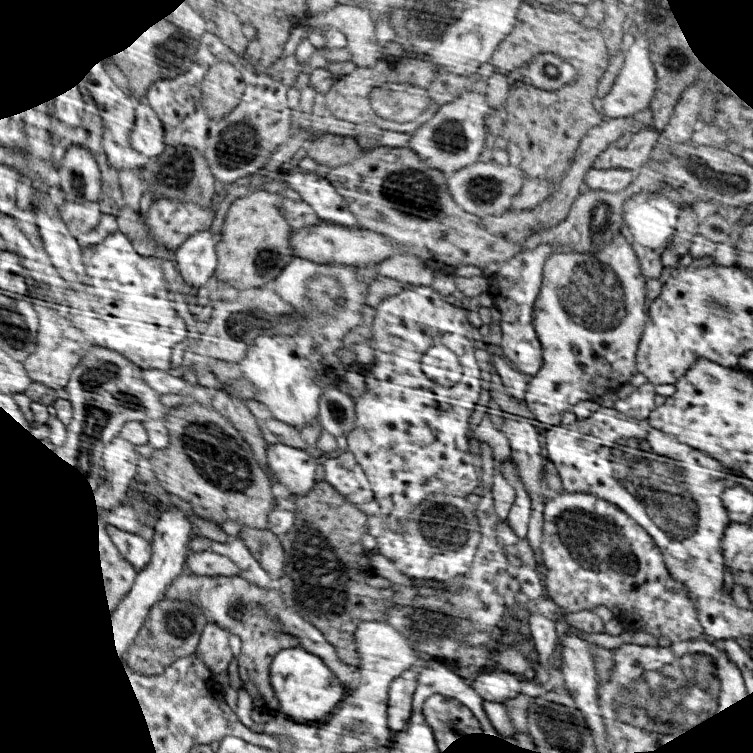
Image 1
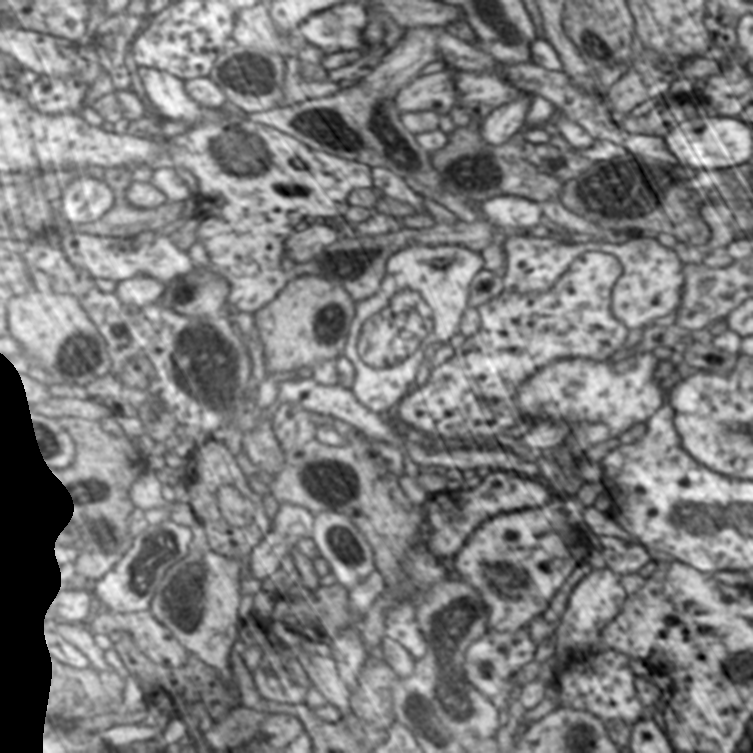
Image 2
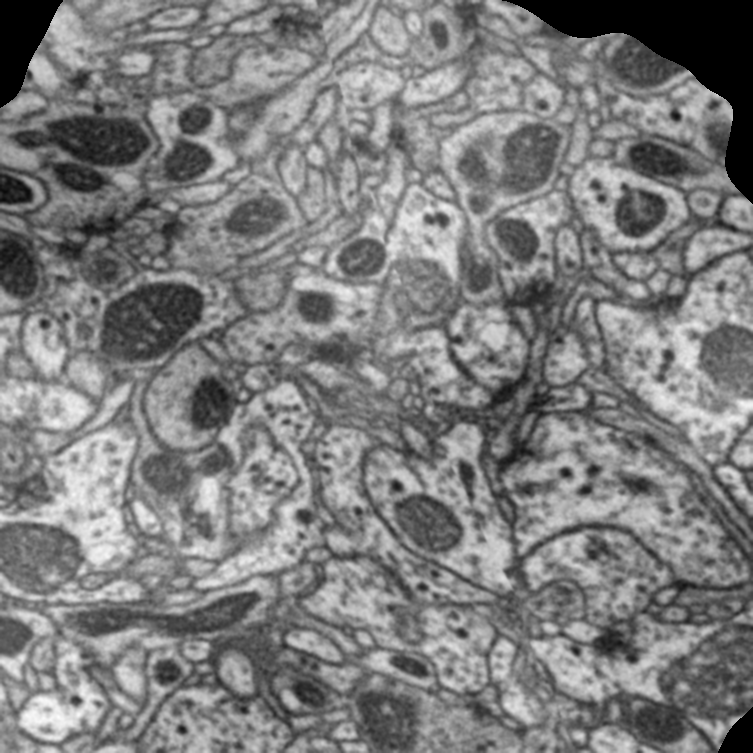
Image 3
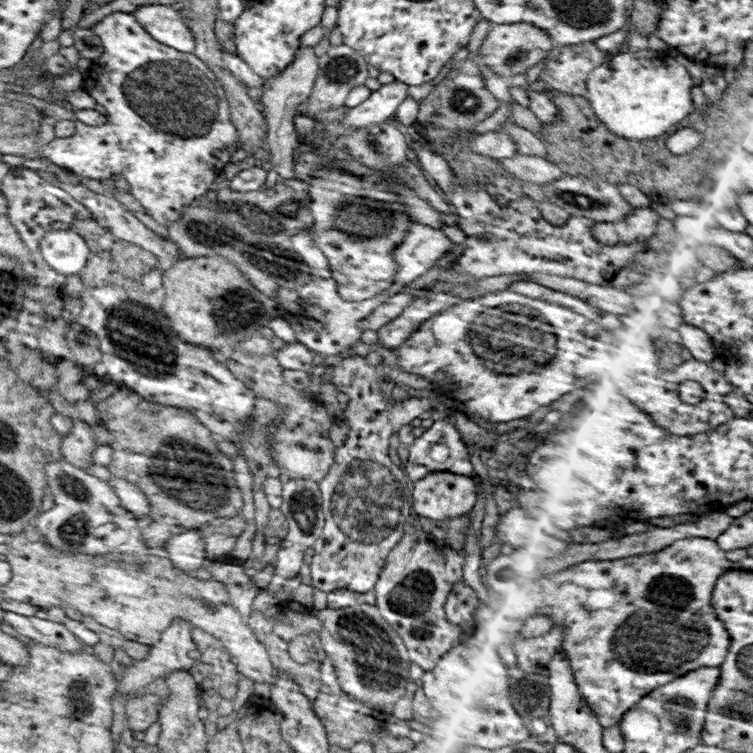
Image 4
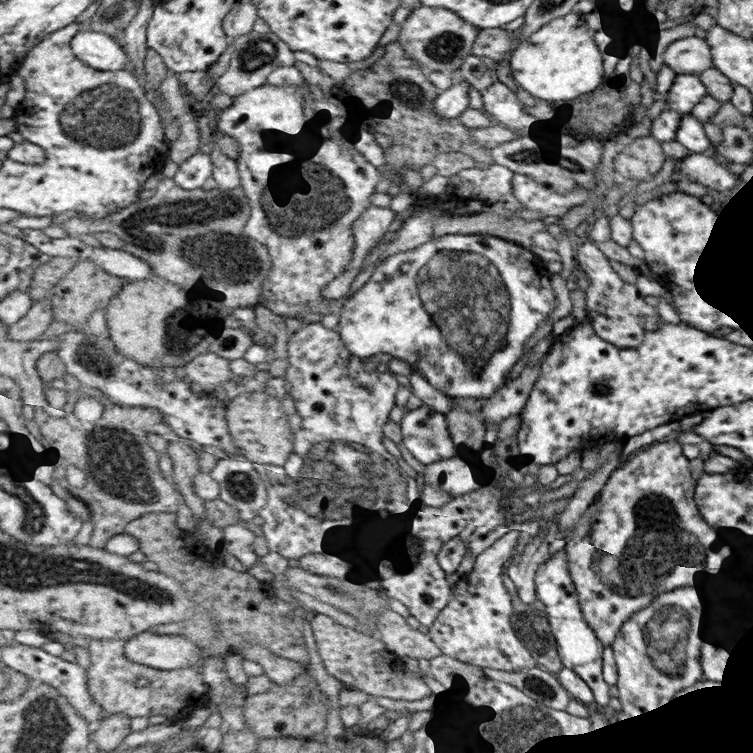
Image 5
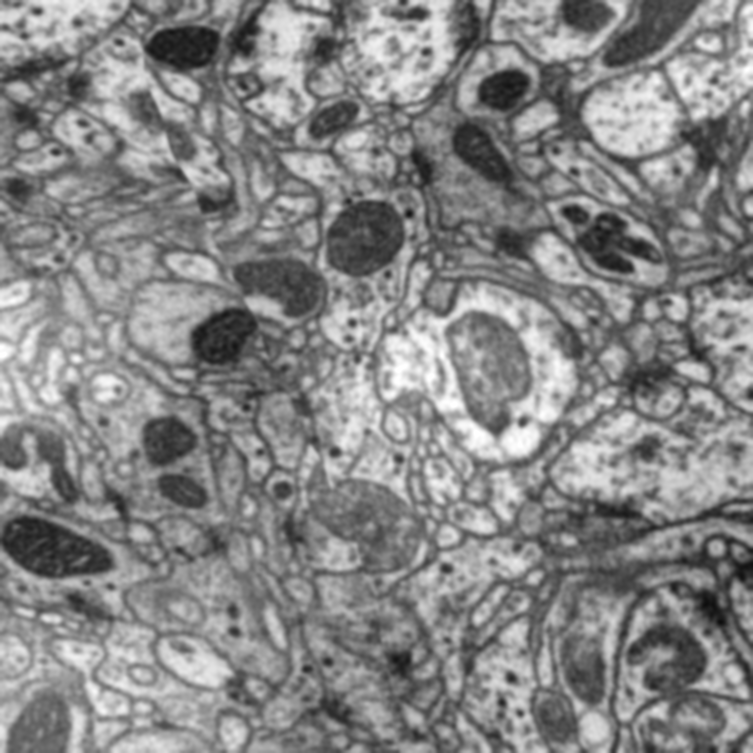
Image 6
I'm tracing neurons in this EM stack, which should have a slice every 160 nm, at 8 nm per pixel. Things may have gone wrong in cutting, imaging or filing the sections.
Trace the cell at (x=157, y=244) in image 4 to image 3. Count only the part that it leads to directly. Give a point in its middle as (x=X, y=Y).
(x=33, y=402)

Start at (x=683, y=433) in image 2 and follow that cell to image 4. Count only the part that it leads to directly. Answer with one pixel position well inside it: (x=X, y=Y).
(x=650, y=385)

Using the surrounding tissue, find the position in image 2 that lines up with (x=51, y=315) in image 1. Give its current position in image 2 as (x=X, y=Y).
(x=247, y=117)

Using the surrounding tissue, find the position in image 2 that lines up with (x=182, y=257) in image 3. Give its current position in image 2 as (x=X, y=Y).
(x=205, y=459)

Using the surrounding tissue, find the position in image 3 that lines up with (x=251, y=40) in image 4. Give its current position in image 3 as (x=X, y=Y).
(x=63, y=646)

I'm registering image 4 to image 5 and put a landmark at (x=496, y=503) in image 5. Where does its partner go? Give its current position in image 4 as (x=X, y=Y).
(x=483, y=523)

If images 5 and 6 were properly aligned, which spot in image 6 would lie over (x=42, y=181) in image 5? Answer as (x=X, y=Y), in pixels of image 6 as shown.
(x=83, y=160)

